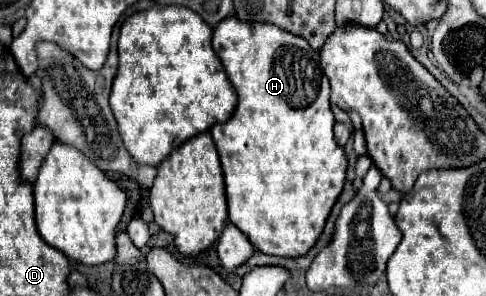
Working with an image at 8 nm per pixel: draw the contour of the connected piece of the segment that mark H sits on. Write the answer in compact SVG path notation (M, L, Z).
M236 16L224 18L214 28L212 48L238 94L234 114L226 122L210 128L224 172L228 220L238 226L260 252L302 256L318 240L346 178L346 154L332 134L330 82L320 66L320 56L302 36L270 22L244 22Z

